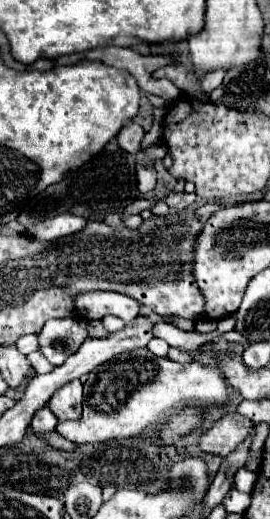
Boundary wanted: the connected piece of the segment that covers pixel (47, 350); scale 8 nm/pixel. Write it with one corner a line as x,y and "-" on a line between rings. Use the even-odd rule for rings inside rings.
81,316
51,318
39,332
39,348
43,356
53,364
61,366
87,338
85,320

